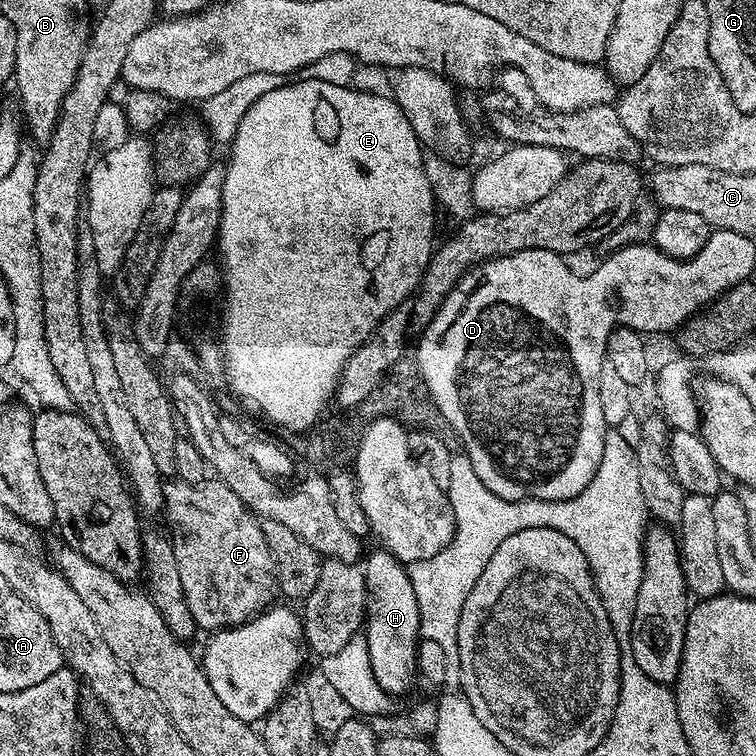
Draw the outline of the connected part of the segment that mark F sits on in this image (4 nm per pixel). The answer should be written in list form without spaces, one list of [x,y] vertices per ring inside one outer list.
[[[172,478],[164,484],[164,507],[162,511],[163,518],[168,519],[168,524],[172,527],[170,531],[170,539],[172,541],[172,550],[179,565],[179,575],[182,577],[184,588],[187,589],[188,600],[190,606],[190,614],[196,620],[199,629],[212,628],[208,630],[219,630],[222,628],[236,628],[240,624],[247,624],[250,620],[255,620],[260,613],[266,608],[273,607],[274,601],[278,596],[278,585],[276,583],[276,563],[270,552],[270,546],[266,542],[266,534],[264,533],[264,525],[258,519],[255,512],[250,511],[242,502],[242,498],[238,498],[238,494],[234,494],[234,490],[230,490],[230,486],[226,486],[218,478],[205,478],[200,484],[188,484],[179,478]]]

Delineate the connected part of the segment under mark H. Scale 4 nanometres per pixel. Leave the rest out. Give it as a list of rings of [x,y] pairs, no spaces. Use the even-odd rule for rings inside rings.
[[[377,550],[363,557],[364,569],[364,611],[366,619],[362,625],[362,634],[368,642],[370,654],[370,666],[374,678],[380,683],[380,687],[389,694],[395,692],[408,692],[412,688],[412,679],[416,680],[416,651],[421,642],[419,626],[418,601],[414,596],[414,589],[408,577],[408,569],[401,564],[393,552]]]

